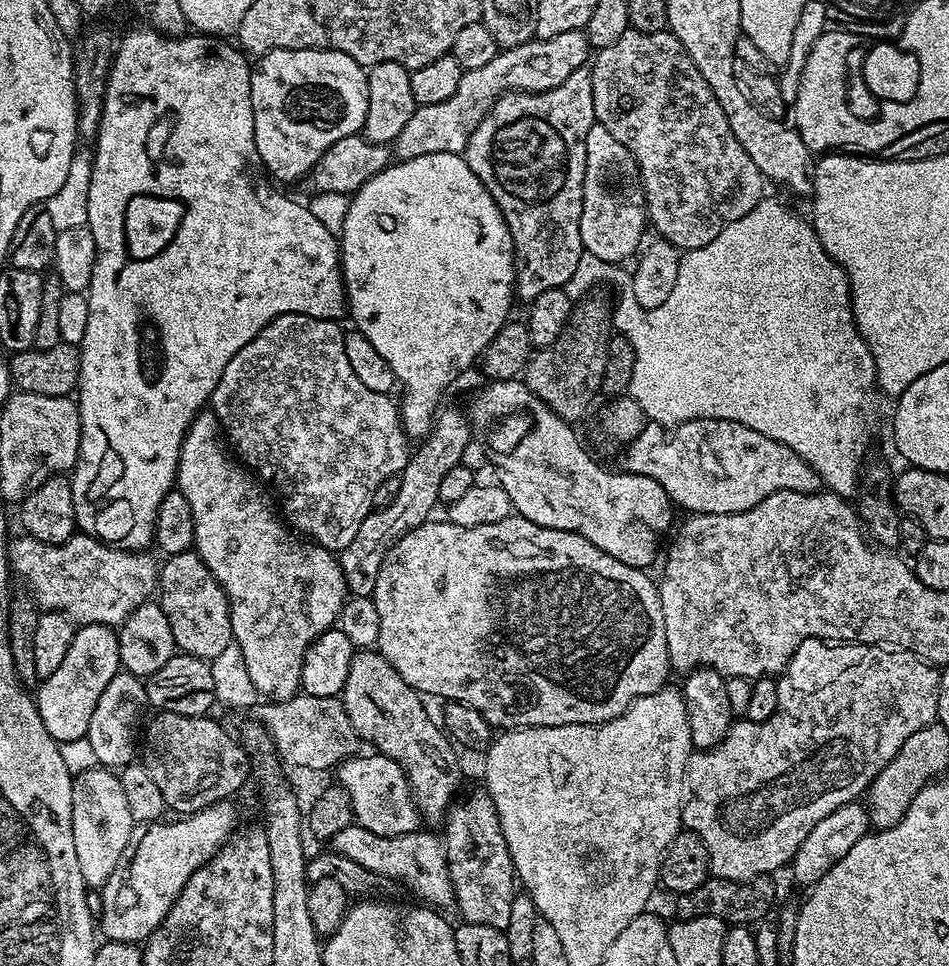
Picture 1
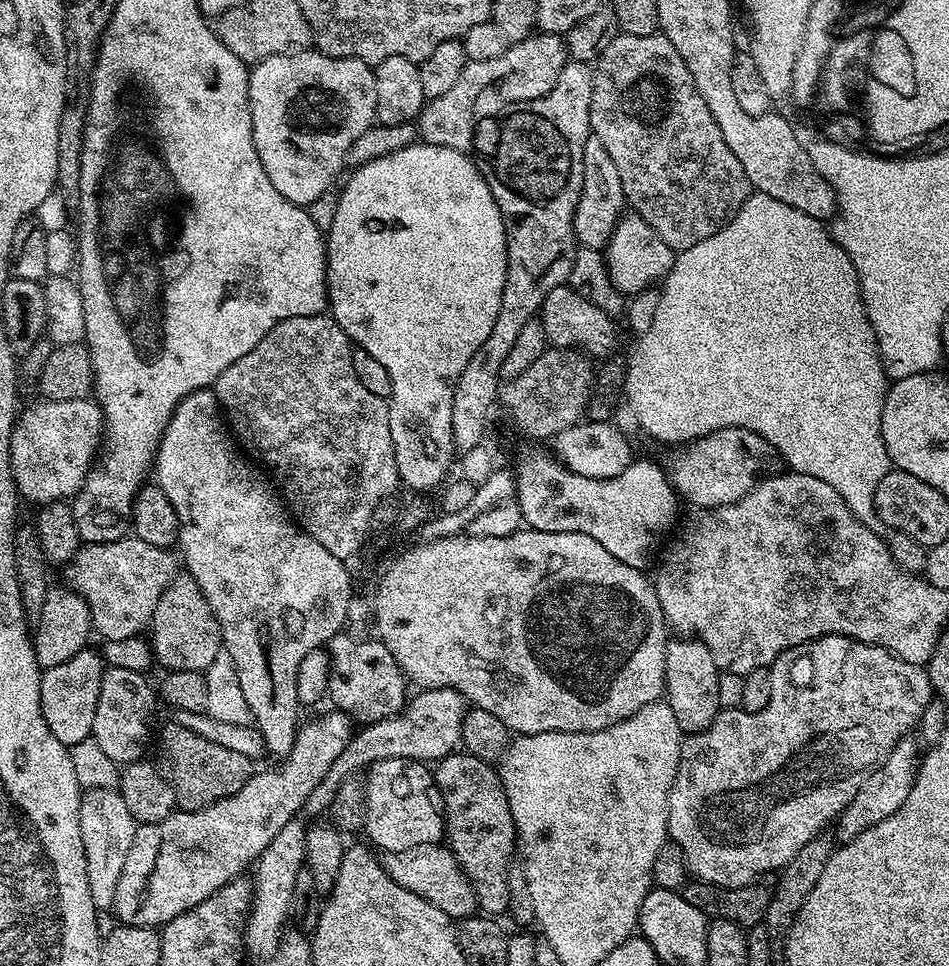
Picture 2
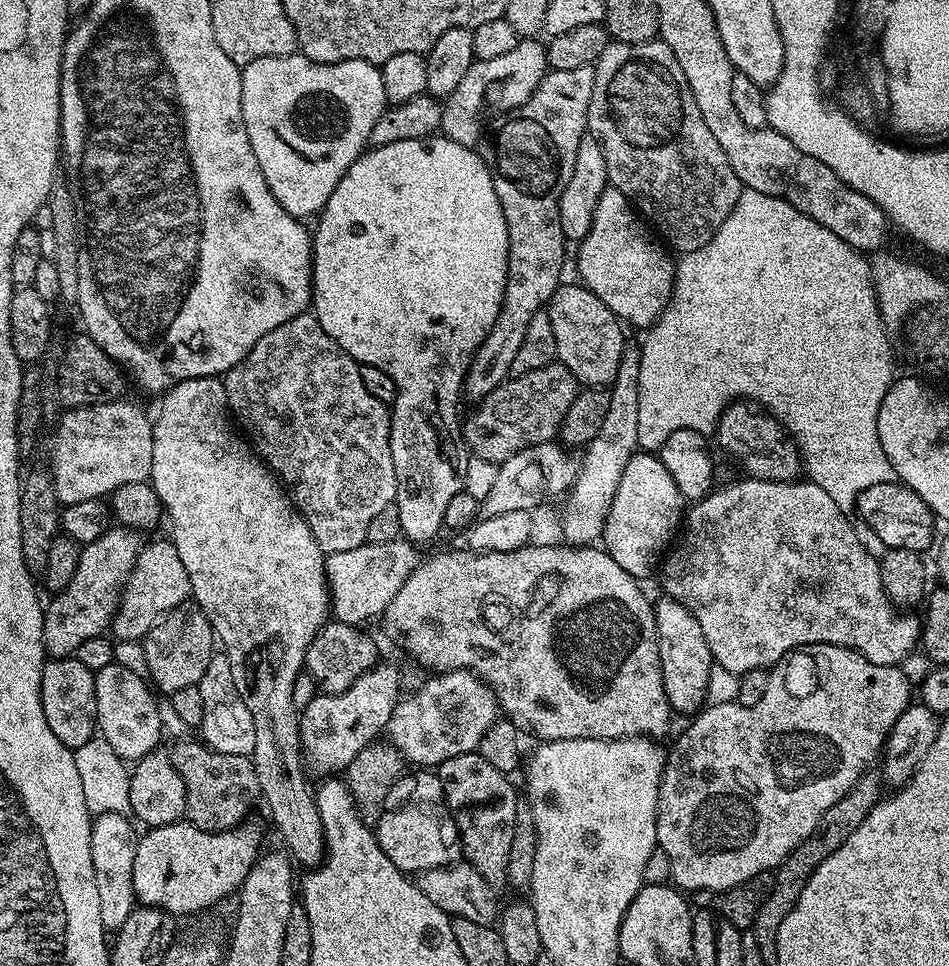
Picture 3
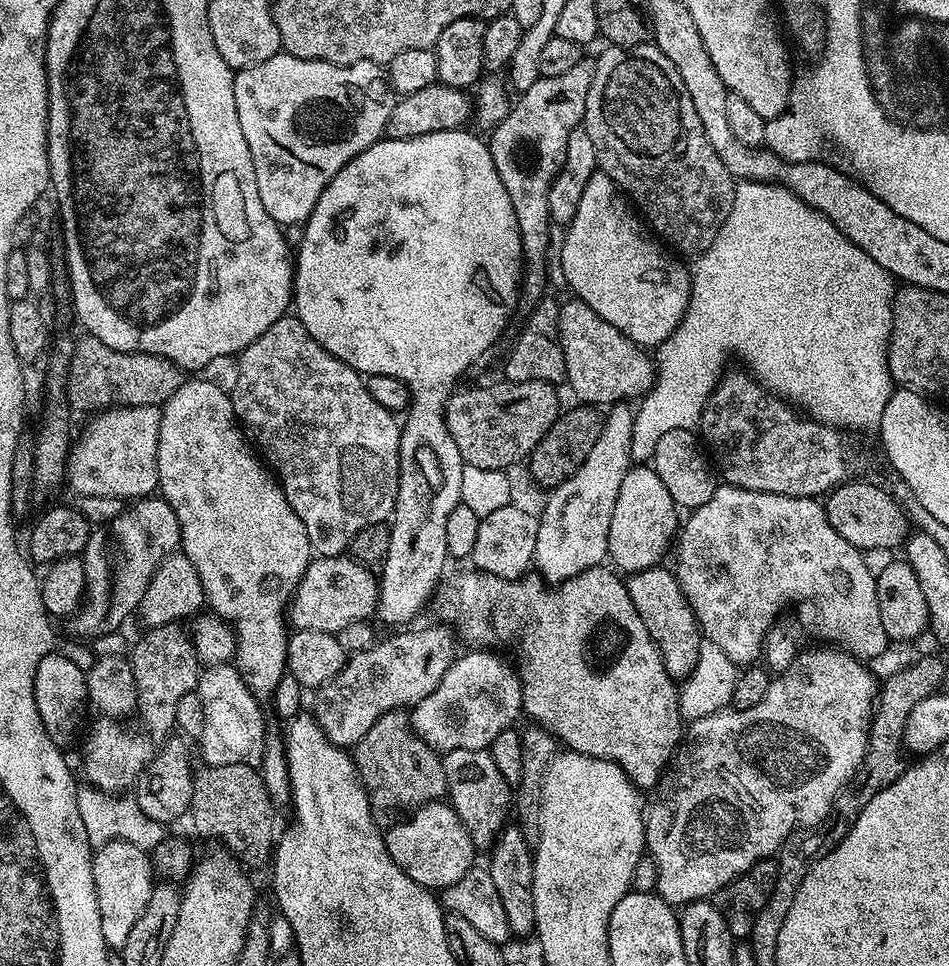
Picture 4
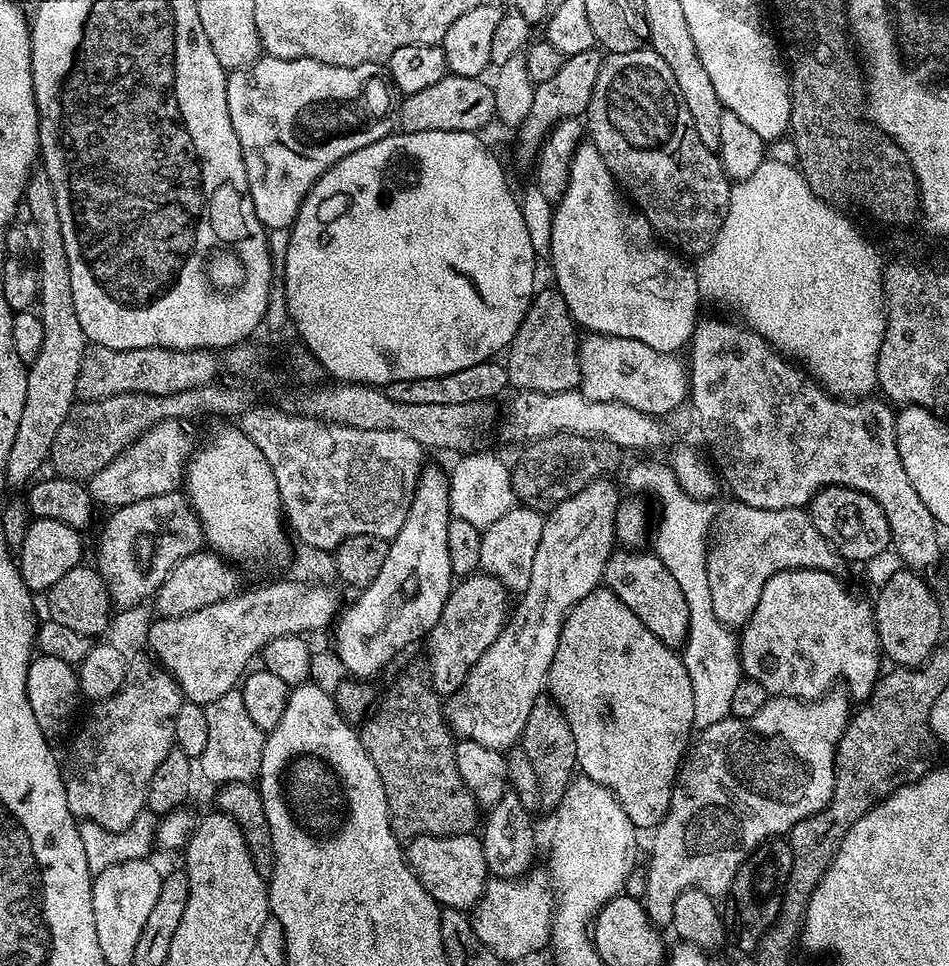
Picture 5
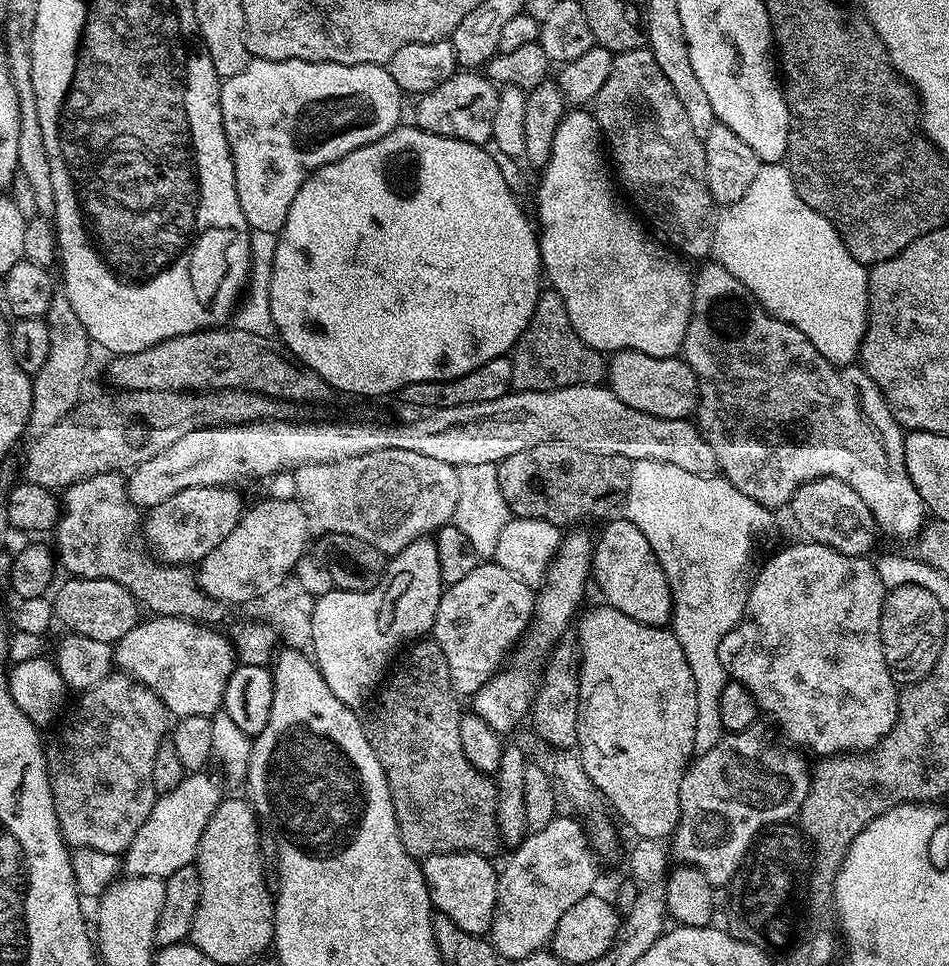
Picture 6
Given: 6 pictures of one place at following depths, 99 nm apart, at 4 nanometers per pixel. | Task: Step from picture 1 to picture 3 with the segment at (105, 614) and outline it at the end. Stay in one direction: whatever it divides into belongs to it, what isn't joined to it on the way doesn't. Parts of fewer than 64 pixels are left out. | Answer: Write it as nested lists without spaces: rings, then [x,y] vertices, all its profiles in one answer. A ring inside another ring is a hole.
[[[171,539],[145,543],[118,597],[116,614],[110,625],[111,635],[117,641],[143,641],[144,635],[163,618],[165,612],[180,607],[191,594],[190,574],[186,574],[186,566],[182,566],[182,558],[178,558],[178,550]]]

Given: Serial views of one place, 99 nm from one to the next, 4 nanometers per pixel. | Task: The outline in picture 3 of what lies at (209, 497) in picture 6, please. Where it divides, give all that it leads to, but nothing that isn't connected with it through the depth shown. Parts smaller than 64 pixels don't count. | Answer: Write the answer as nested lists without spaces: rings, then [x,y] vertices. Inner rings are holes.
[[[119,526],[109,527],[108,531],[101,534],[98,538],[94,538],[94,542],[83,545],[80,549],[80,557],[78,558],[78,570],[74,570],[74,578],[70,578],[70,586],[66,586],[61,592],[55,593],[51,597],[52,601],[47,601],[44,610],[44,650],[49,657],[52,658],[68,658],[71,657],[78,650],[78,646],[82,642],[87,642],[90,638],[95,636],[103,636],[109,631],[112,623],[112,618],[116,614],[116,605],[118,603],[118,597],[122,591],[122,585],[127,583],[128,575],[132,572],[134,562],[140,557],[140,549],[142,547],[141,533],[137,532],[134,528],[122,528]]]

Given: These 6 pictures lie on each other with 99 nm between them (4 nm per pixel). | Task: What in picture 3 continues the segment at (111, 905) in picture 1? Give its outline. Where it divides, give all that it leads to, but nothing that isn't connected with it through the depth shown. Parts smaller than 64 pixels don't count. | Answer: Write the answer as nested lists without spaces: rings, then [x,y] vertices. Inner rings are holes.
[[[384,662],[375,664],[372,671],[362,674],[362,678],[358,678],[350,690],[342,690],[342,694],[316,695],[310,706],[299,713],[300,751],[305,765],[311,771],[313,768],[320,778],[343,773],[355,756],[366,750],[366,746],[379,737],[376,736],[379,732],[381,735],[387,729],[390,714],[394,714],[401,699],[400,668]],[[191,822],[167,824],[157,828],[148,828],[136,841],[134,854],[134,894],[137,901],[146,908],[160,908],[177,918],[192,916],[227,896],[235,897],[244,884],[246,874],[255,866],[261,855],[260,832],[245,822],[237,827],[228,828],[224,832],[207,832]]]

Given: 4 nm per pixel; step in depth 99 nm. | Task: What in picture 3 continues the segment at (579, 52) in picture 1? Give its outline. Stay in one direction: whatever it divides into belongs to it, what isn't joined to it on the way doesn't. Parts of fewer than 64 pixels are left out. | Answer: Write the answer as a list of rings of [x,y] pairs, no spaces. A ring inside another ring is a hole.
[[[524,38],[514,46],[514,50],[510,50],[510,54],[501,54],[499,58],[489,60],[476,59],[470,70],[466,70],[466,75],[454,94],[443,101],[440,132],[462,146],[476,148],[488,120],[494,119],[500,108],[515,110],[523,106],[550,71],[548,49],[540,42],[536,38]]]

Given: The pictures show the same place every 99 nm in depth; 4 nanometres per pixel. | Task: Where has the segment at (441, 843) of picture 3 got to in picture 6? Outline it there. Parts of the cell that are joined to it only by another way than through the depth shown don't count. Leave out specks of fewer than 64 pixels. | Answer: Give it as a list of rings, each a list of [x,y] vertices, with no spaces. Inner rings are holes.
[[[476,852],[434,854],[422,860],[424,887],[433,909],[475,936],[484,936],[492,927],[492,912],[498,898],[498,868],[492,863],[489,857],[479,856]]]

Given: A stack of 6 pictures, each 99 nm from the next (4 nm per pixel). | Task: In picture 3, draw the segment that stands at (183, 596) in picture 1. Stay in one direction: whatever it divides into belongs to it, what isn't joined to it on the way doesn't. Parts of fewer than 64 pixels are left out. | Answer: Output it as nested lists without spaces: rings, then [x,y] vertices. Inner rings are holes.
[[[185,602],[180,607],[165,612],[163,618],[144,635],[142,643],[148,667],[147,679],[157,693],[162,692],[160,694],[171,694],[186,686],[199,685],[202,674],[206,674],[206,666],[210,666],[210,658],[214,655],[214,633],[210,622],[203,610],[192,602]]]

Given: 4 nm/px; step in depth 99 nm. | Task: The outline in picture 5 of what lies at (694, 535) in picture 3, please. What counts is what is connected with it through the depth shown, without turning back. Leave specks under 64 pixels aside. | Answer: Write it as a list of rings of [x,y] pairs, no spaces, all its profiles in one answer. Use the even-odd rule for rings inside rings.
[[[731,503],[717,511],[708,549],[710,602],[714,602],[714,614],[724,624],[743,626],[748,621],[758,598],[762,598],[762,586],[774,573],[795,568],[836,572],[842,564],[841,556],[818,534],[804,508],[758,510],[758,506]]]

